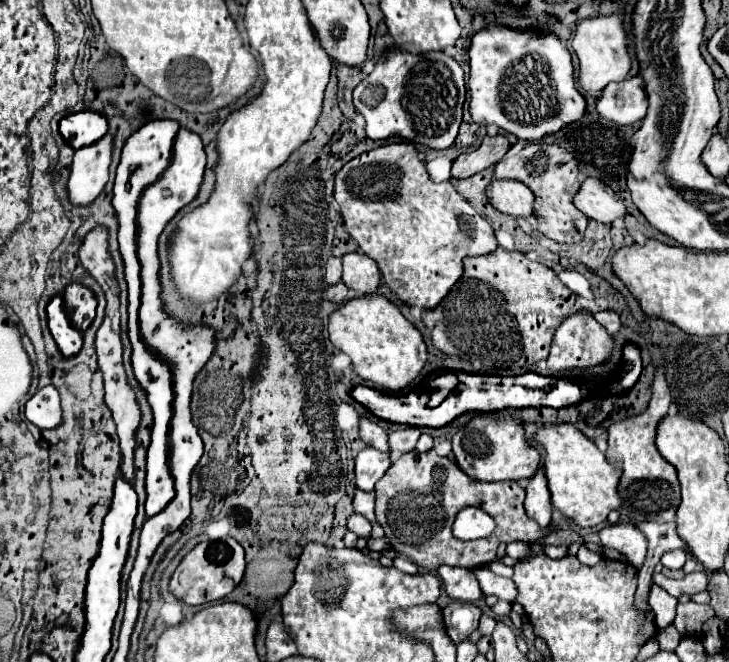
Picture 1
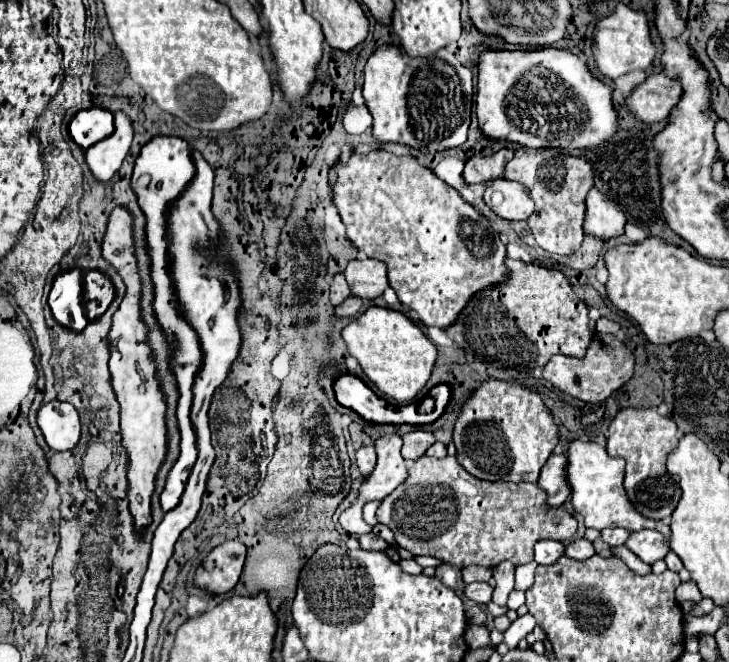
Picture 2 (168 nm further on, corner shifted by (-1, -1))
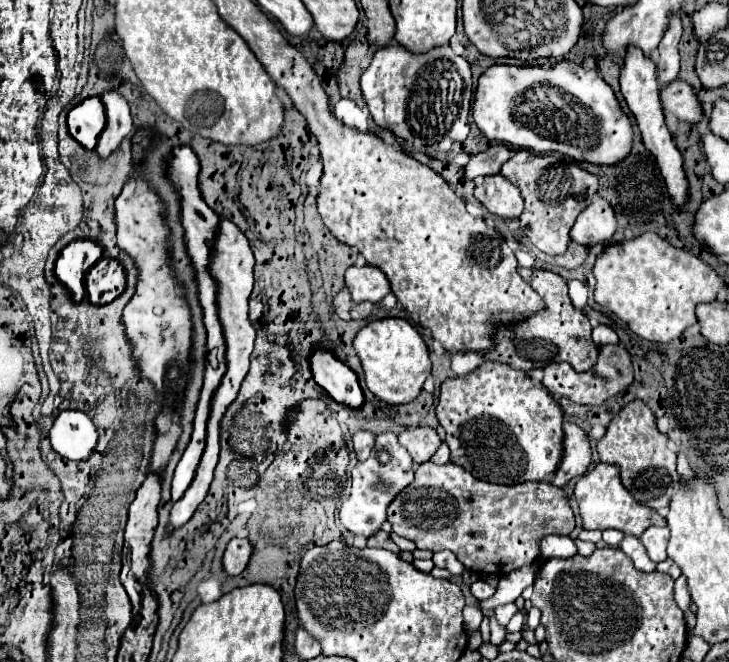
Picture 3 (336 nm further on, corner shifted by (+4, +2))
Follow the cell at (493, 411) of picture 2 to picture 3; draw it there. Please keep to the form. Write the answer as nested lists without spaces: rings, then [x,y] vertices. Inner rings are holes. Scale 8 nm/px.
[[[485,362],[479,370],[463,378],[445,380],[441,384],[437,418],[447,432],[445,444],[451,450],[451,462],[463,466],[475,478],[485,482],[519,484],[529,480],[545,480],[555,472],[563,454],[563,412],[559,404],[525,372],[513,370],[499,362]]]

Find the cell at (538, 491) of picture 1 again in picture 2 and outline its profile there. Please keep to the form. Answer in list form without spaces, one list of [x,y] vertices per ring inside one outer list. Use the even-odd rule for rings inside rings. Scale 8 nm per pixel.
[[[562,453],[562,455],[552,455],[546,461],[546,465],[542,467],[538,485],[544,487],[544,491],[548,493],[548,505],[550,507],[562,505],[566,501],[566,497],[570,495],[566,465],[568,465],[568,457],[566,457],[566,453]]]

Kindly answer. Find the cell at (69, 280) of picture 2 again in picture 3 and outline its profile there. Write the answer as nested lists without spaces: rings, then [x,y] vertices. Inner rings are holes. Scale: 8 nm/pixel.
[[[77,240],[65,246],[55,262],[55,276],[63,284],[75,304],[85,300],[85,274],[101,260],[103,248],[91,240]]]

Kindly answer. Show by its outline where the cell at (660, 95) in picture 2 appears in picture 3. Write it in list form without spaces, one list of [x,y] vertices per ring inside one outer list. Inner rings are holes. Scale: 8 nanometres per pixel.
[[[673,80],[667,86],[661,88],[659,92],[661,98],[661,106],[665,114],[673,114],[683,122],[691,122],[697,124],[701,120],[701,108],[699,108],[699,100],[695,90],[683,82],[683,80]]]

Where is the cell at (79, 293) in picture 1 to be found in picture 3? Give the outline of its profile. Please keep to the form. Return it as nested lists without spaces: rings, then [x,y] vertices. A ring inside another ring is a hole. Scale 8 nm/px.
[[[101,258],[85,278],[87,300],[89,304],[103,306],[115,300],[125,290],[125,274],[123,266],[117,260]]]

